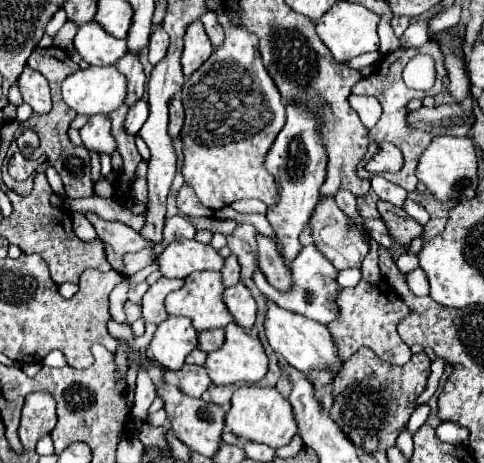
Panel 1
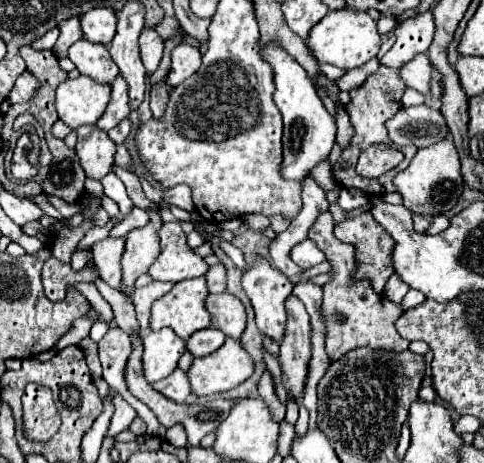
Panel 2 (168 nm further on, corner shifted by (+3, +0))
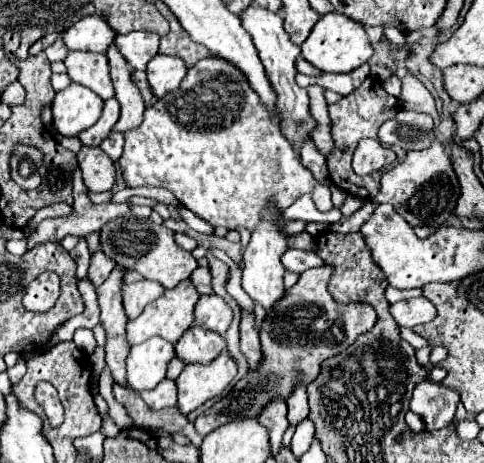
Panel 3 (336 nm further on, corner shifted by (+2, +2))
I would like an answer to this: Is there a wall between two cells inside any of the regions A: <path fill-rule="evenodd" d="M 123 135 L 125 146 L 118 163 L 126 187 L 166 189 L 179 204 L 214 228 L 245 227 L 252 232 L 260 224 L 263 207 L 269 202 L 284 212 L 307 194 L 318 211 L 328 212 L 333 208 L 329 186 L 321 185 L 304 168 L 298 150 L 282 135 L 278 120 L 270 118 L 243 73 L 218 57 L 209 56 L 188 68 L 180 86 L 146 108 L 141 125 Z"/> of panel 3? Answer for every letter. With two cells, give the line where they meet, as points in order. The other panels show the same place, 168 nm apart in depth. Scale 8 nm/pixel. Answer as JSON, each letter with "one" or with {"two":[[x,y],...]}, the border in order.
{"A":"one"}

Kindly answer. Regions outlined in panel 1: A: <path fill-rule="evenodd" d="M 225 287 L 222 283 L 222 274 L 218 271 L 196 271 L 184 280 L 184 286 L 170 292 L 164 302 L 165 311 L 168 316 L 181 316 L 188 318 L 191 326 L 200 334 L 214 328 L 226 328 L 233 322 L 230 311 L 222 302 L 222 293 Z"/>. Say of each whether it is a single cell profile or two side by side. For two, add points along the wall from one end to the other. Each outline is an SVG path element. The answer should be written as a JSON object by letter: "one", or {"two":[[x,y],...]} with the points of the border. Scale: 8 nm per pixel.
{"A":"one"}

